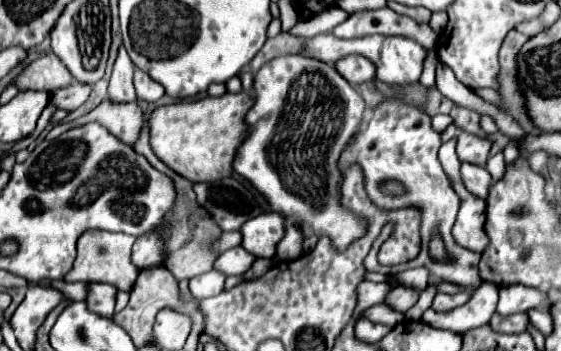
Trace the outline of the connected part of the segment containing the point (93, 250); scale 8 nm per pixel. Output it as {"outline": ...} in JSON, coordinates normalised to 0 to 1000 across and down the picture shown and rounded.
{"outline":[[[152,661],[137,689],[137,735],[130,764],[119,775],[119,803],[198,803],[212,826],[230,832],[248,786],[248,764],[234,746],[234,707],[241,695],[241,672],[205,667],[205,661]]]}

